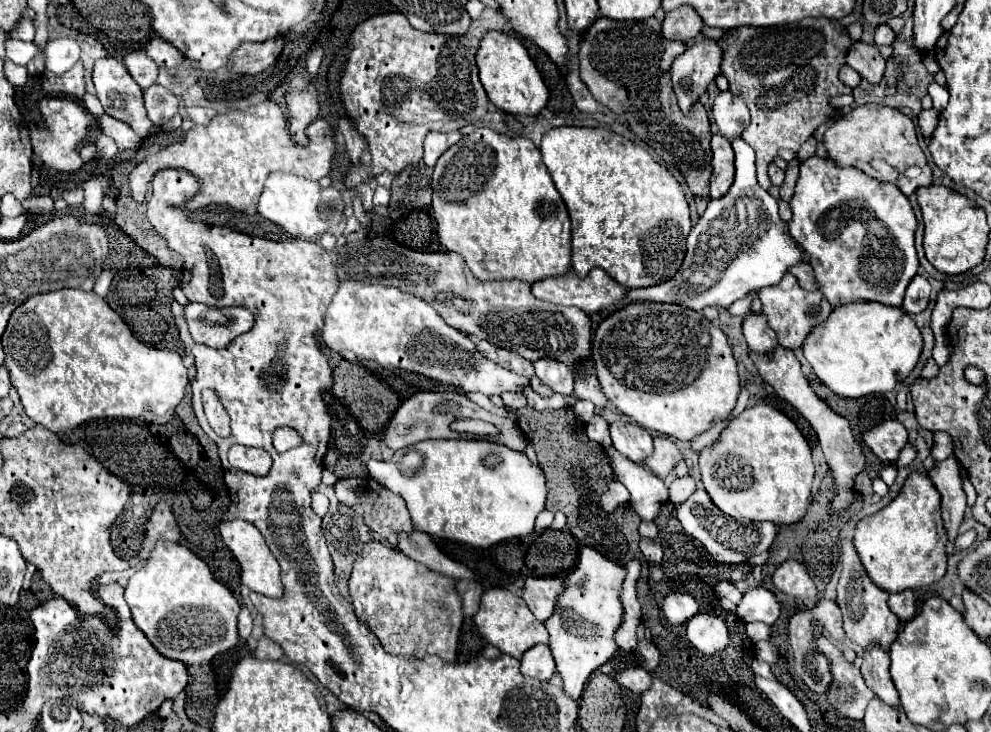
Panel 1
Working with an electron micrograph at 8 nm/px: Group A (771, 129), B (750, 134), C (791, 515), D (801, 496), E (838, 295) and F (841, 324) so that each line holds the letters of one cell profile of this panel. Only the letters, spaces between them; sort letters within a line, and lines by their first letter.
A B
C D
E
F

